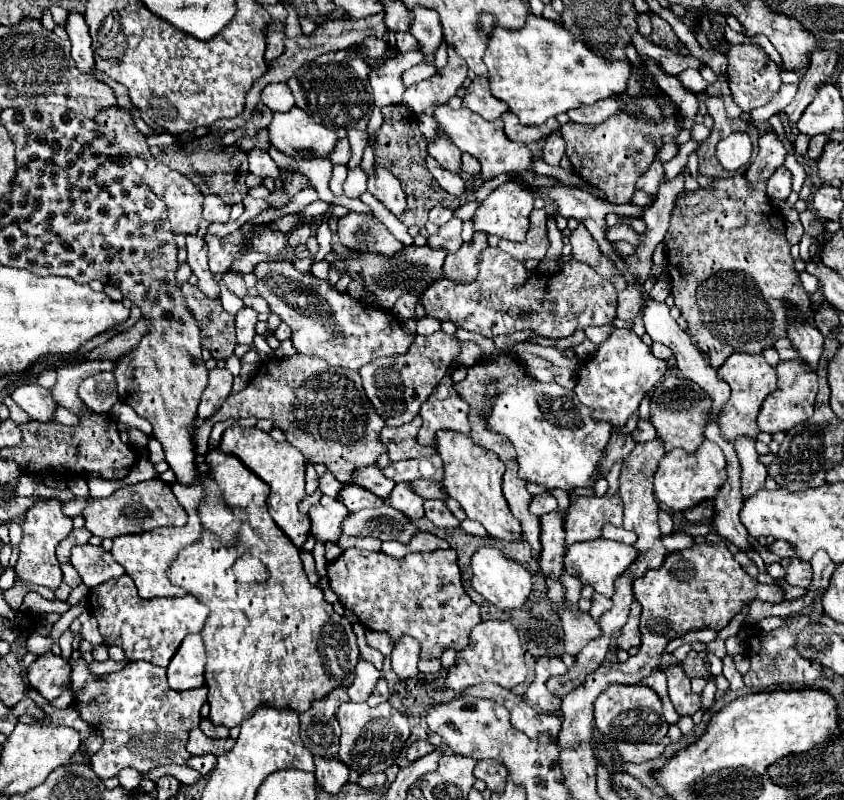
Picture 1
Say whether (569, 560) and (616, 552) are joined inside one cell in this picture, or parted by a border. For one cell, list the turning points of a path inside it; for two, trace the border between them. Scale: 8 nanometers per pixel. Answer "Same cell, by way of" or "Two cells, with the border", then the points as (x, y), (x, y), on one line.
Same cell, by way of (576, 554)

